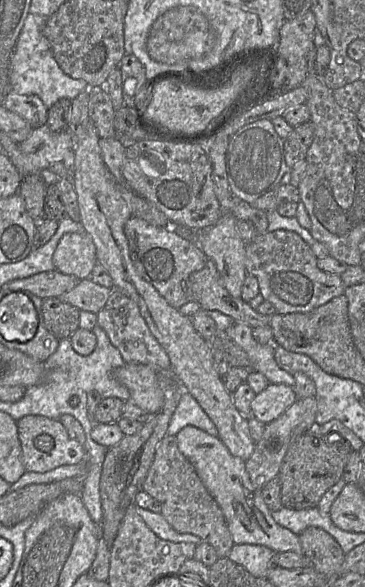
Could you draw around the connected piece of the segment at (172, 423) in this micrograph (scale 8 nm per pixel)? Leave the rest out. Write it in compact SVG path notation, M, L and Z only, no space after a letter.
M182 389L179 402L168 424L167 435L175 436L186 426L194 426L212 436L218 437L217 428L210 417L196 399Z

